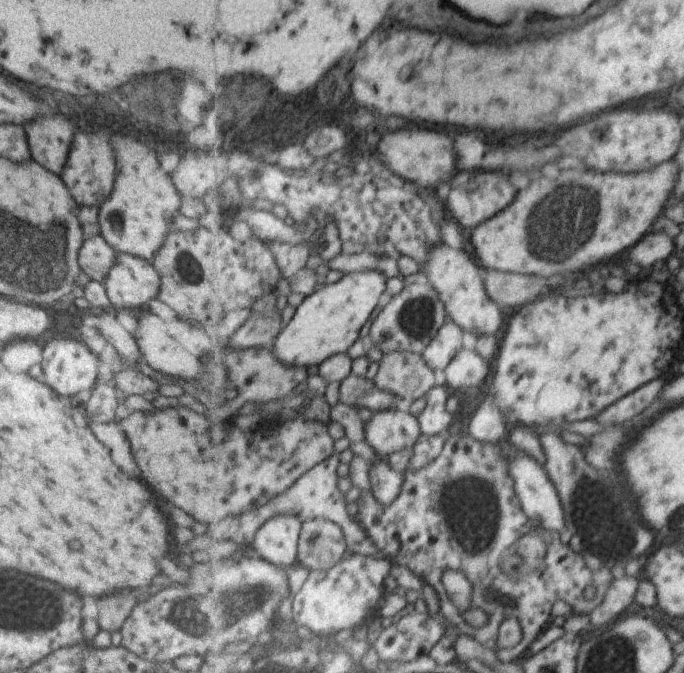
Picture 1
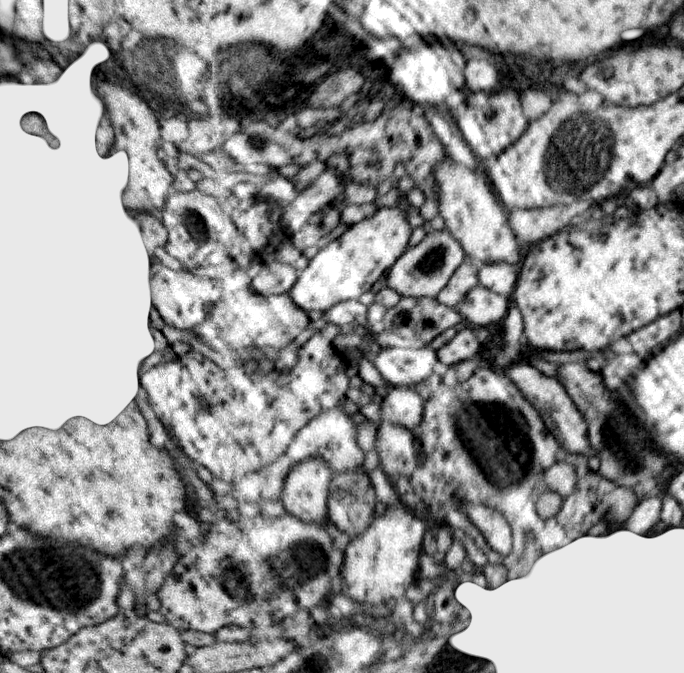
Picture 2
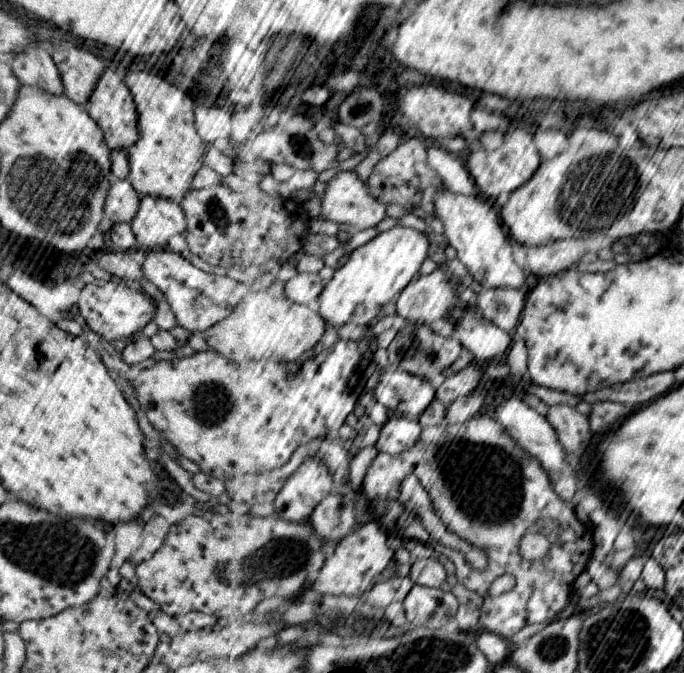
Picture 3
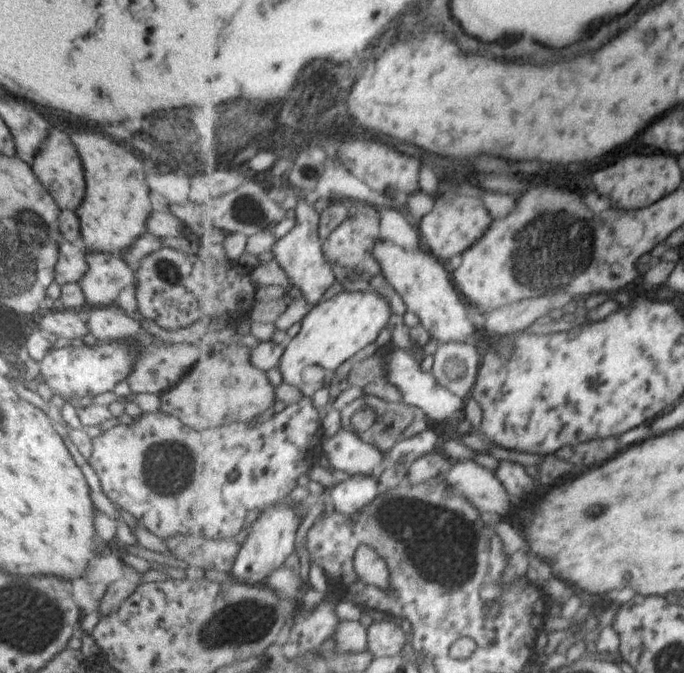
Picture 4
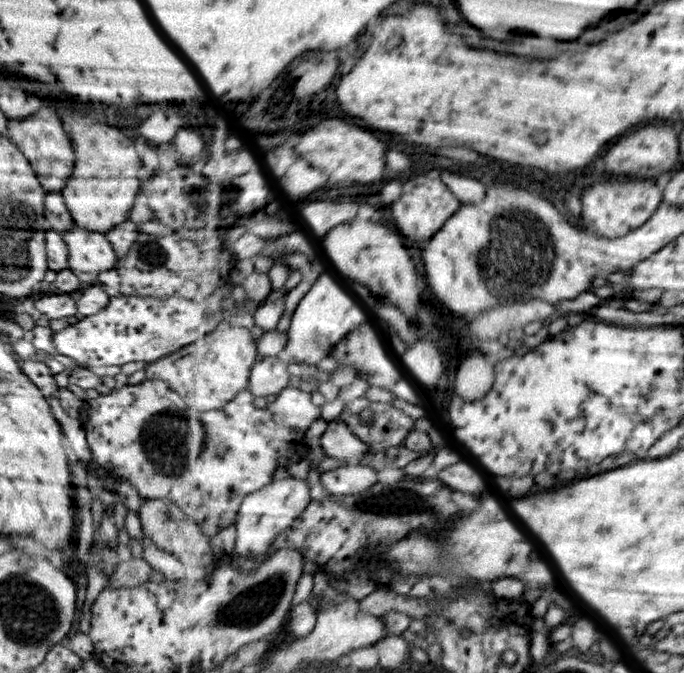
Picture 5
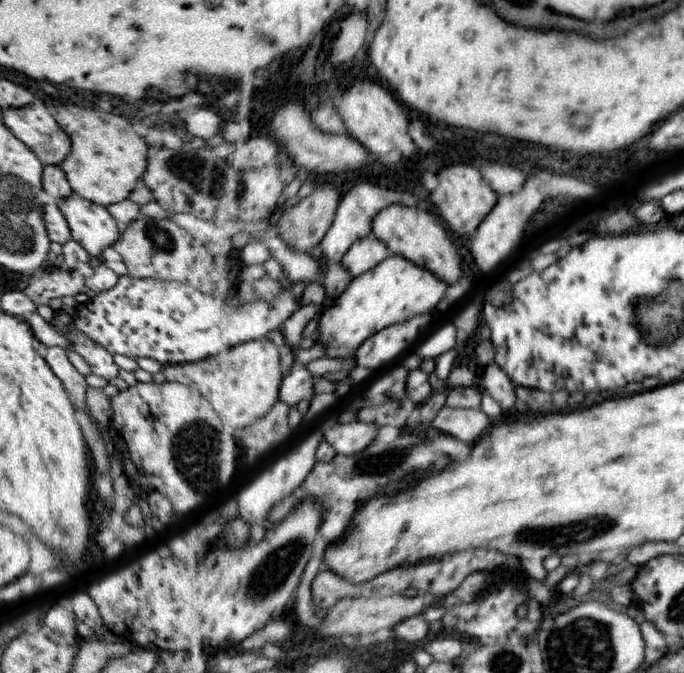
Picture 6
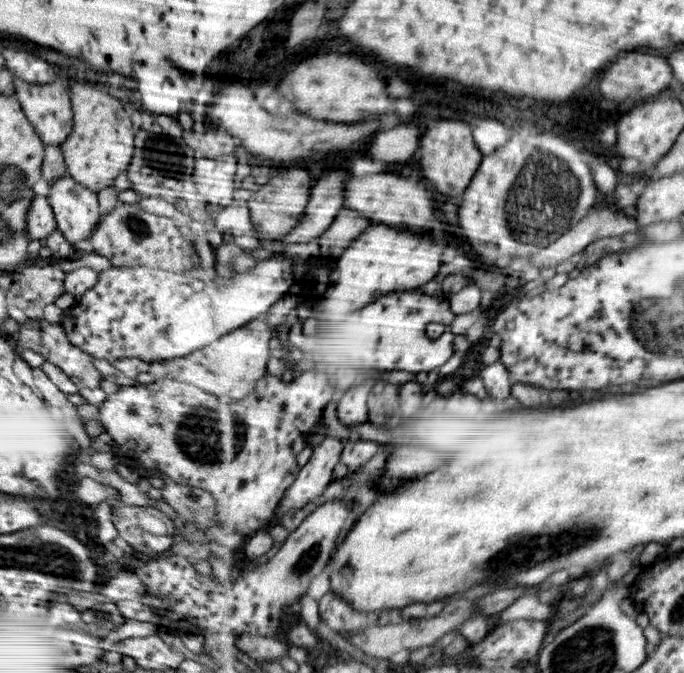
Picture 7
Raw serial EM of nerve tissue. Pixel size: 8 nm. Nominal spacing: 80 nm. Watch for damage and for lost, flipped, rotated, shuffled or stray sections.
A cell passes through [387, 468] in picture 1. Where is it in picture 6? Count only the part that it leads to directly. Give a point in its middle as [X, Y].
[348, 439]

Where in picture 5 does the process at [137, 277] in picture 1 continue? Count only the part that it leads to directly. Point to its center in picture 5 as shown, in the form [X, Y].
[90, 256]

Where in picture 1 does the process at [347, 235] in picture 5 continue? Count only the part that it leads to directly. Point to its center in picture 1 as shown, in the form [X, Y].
[461, 284]

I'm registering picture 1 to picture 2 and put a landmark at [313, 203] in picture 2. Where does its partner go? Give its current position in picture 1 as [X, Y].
[302, 248]

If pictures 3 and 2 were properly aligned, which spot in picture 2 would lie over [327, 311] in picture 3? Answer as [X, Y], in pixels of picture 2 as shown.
[307, 297]

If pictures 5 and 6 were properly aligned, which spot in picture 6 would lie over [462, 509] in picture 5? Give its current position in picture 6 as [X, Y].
[473, 462]

